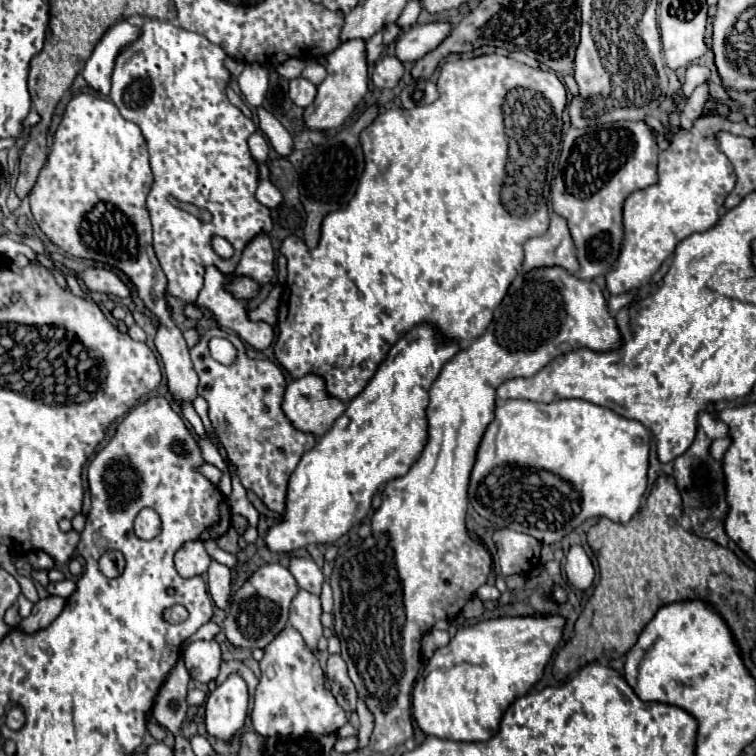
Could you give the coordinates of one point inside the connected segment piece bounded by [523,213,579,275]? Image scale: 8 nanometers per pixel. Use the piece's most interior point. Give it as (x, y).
(554, 249)

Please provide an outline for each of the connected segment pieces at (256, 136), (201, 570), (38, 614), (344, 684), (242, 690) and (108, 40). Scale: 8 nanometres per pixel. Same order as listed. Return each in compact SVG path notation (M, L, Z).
M253 133L249 137L249 149L251 149L251 155L257 163L263 163L267 159L267 151L269 151L269 145L265 141L265 137L261 133Z
M189 541L175 553L175 569L181 577L205 575L211 557L207 555L201 541Z
M53 595L45 597L45 599L41 599L39 603L33 605L31 615L19 623L19 629L23 629L23 631L43 629L61 613L63 607L65 607L65 599L63 597L53 597Z
M329 655L327 659L327 683L329 683L329 691L333 693L333 697L337 699L337 703L347 711L355 711L355 701L357 701L357 689L353 685L353 681L349 681L347 669L345 669L345 661L341 655Z
M231 673L215 691L209 693L205 705L205 723L207 731L213 737L229 739L235 735L247 717L249 693L247 683L239 673Z
M119 21L113 27L109 27L103 35L103 39L93 49L89 61L85 63L83 77L85 81L99 93L109 95L111 89L111 73L117 59L117 53L129 45L129 41L137 41L141 37L141 27L133 25L129 21Z

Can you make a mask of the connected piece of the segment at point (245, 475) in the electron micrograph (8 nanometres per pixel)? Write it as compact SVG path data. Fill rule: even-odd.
M211 329L203 333L197 345L191 349L191 361L199 375L197 393L209 403L209 421L215 437L227 451L227 459L237 469L237 477L247 491L253 491L271 511L285 513L287 483L295 471L303 453L313 449L315 435L293 427L281 409L281 401L287 387L287 377L273 361L257 361L247 357L245 343L223 329ZM211 337L225 337L237 347L237 361L229 367L209 357L207 341Z

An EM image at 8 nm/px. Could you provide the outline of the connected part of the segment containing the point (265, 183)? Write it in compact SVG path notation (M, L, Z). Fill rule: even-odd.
M261 179L259 181L259 187L257 187L257 193L255 193L255 197L257 197L257 201L261 203L261 205L265 205L265 207L277 207L279 203L281 203L281 193L277 191L277 187L269 181L269 179Z

